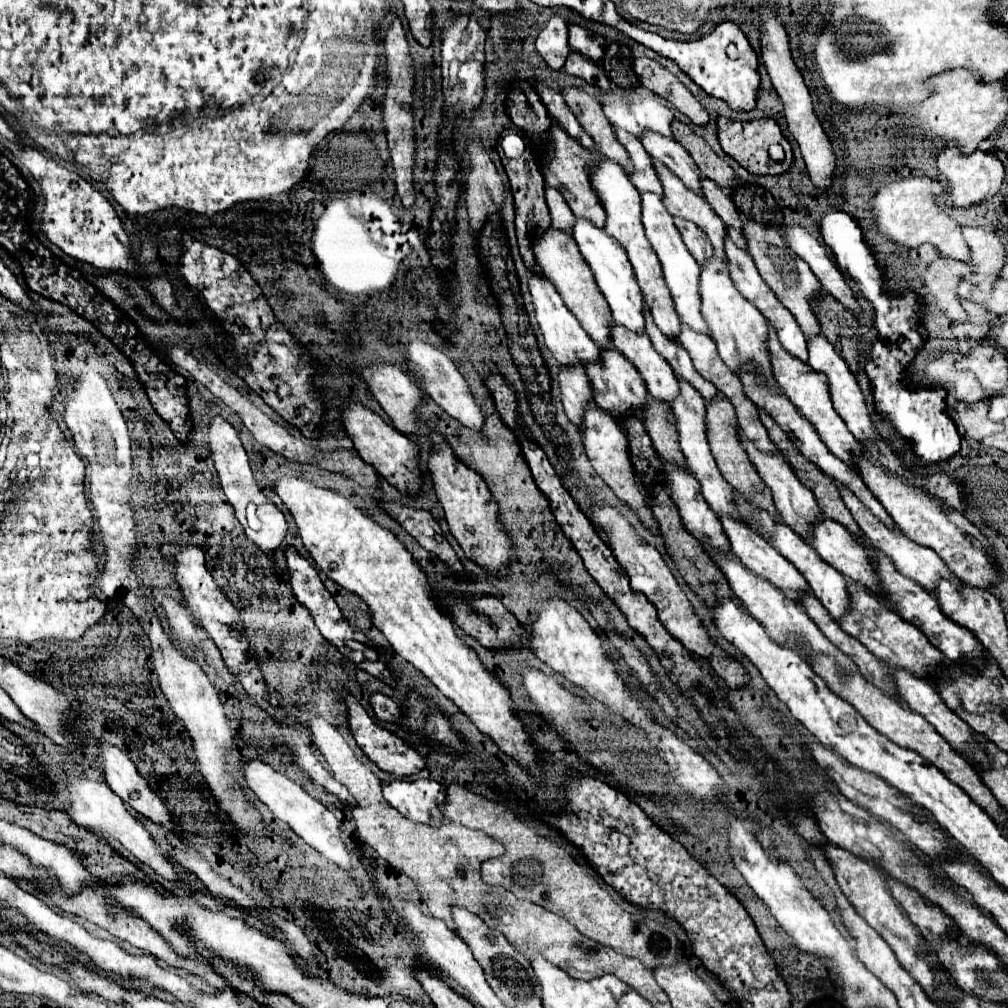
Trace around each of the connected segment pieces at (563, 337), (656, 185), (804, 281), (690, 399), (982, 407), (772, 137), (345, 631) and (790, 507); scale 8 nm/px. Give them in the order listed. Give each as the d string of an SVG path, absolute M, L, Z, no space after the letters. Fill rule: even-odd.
M530 272L528 288L534 300L534 310L536 310L536 320L540 326L540 332L546 340L548 350L554 354L554 358L562 364L574 364L574 362L588 362L588 360L598 360L600 358L600 348L592 342L592 338L586 334L586 330L580 326L576 316L566 308L562 296L556 292L556 288L544 278L542 274Z
M614 126L614 134L618 138L618 142L628 150L628 156L634 164L634 170L630 174L630 182L640 190L640 192L654 192L658 196L662 196L662 186L660 180L652 168L652 160L646 154L646 150L642 148L640 140L634 138L632 134L626 134L626 130L618 130L618 126Z
M740 214L740 220L744 222L744 238L746 238L746 244L748 244L748 254L754 258L756 268L760 270L760 276L764 278L764 282L774 290L778 300L794 314L794 318L800 324L804 336L818 334L820 324L818 324L818 320L812 312L810 298L820 294L822 286L820 286L818 278L812 274L810 266L788 248L788 244L780 236L780 232L774 230L772 226L762 226L762 222L748 220L744 214Z
M678 378L678 384L680 384L680 394L678 398L674 398L674 402L670 402L670 408L672 408L672 414L676 418L676 430L678 430L678 442L680 442L680 448L684 452L684 458L686 458L686 466L690 466L690 472L696 474L700 486L702 486L702 494L706 498L706 502L710 504L710 508L716 512L716 514L728 514L736 520L738 518L738 512L732 504L732 486L722 478L714 458L712 458L712 452L708 448L708 442L706 442L706 408L704 408L704 398L686 382L682 382Z
M980 400L980 402L970 404L970 406L960 402L955 411L962 426L964 426L966 436L980 440L982 436L996 432L994 422L990 422L986 416L988 414L988 400Z
M720 116L718 118L718 140L720 140L720 146L726 154L730 154L740 166L744 166L746 170L750 170L752 174L782 174L790 168L792 164L792 150L790 150L790 144L788 140L782 136L780 132L780 126L776 124L776 120L770 120L770 118L762 118L762 120L750 120L750 122L736 122L736 120L730 120L726 116ZM778 142L784 152L786 152L786 158L782 162L776 162L776 160L770 160L770 154L768 154L768 148L770 144Z
M292 546L286 548L286 564L288 564L288 572L290 572L290 588L292 588L294 596L296 596L296 600L310 612L310 616L314 618L314 624L318 626L320 634L322 634L330 644L334 644L338 650L342 650L342 652L346 652L346 654L348 654L348 650L344 648L344 640L358 640L358 642L370 644L370 640L368 640L362 632L358 632L358 630L354 630L354 628L348 626L348 622L346 622L346 620L342 618L342 614L340 614L338 604L334 602L334 598L330 596L330 592L324 588L324 584L322 584L318 572L316 572L316 568L312 568Z
M742 432L738 434L738 438L740 438L740 444L744 446L744 450L746 450L750 462L756 466L760 478L766 482L766 486L770 486L770 490L772 490L772 494L774 494L774 504L776 504L776 508L778 508L782 520L784 520L796 534L806 536L806 526L808 526L810 522L814 522L814 518L816 518L816 520L820 518L820 508L818 508L818 504L816 504L816 500L814 500L814 494L812 494L806 486L800 484L800 480L796 478L794 470L786 464L786 460L784 460L778 452L776 452L776 454L762 454L762 452L754 446L754 442L750 442Z

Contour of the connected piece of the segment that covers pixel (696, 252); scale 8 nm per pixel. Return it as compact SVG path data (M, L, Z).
M674 218L674 224L680 230L686 248L698 260L698 264L702 264L704 260L708 260L714 254L710 240L706 238L706 234L702 230L698 230L698 226L694 226L690 220L684 220L684 218Z

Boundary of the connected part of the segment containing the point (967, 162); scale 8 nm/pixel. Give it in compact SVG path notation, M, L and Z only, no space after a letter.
M944 148L938 156L938 170L946 176L946 192L940 196L940 200L950 208L968 208L990 200L1000 190L1004 178L1002 162L994 154L982 150L974 150L970 156L962 156L958 148Z

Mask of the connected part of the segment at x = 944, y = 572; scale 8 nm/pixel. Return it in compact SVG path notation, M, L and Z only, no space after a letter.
M836 482L836 488L838 488L838 492L840 492L840 496L842 496L844 504L846 504L846 508L852 512L856 524L860 526L860 530L866 534L866 538L872 542L872 546L876 546L878 550L882 550L882 552L894 562L894 566L898 568L898 572L902 572L906 578L918 582L918 584L924 586L926 590L934 590L936 580L942 578L942 576L944 576L944 578L956 578L956 576L946 568L946 564L938 558L938 554L936 554L934 550L930 550L930 548L926 548L926 546L920 546L920 544L916 544L914 540L906 538L906 534L902 534L902 530L898 530L898 528L888 528L886 524L882 524L870 510L866 510L866 506L864 506L858 498L854 498L852 490L848 490L848 488L842 486L840 482Z

